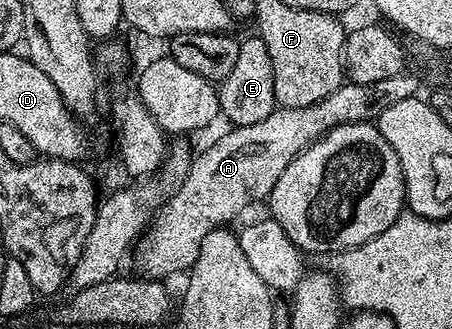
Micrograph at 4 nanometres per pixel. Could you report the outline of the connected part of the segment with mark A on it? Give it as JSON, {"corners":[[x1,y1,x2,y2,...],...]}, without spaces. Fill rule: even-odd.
{"corners":[[410,73,387,77,383,81,371,81,371,85,342,82,335,93,315,101,306,107,278,106,263,121,255,125,243,125,229,129,206,151,196,152,190,162,189,172,182,183,176,184,173,196,165,203,165,208,157,215,157,220,148,224,147,230,137,239,137,267,142,276,158,281,164,275,188,272,199,257,199,245,203,237,217,227,232,224,232,219,240,211,248,209,252,203,268,200,271,189,283,169,295,161,303,149,315,140,321,139,331,129,348,123,373,123,390,105,407,101,418,94,421,83]]}

